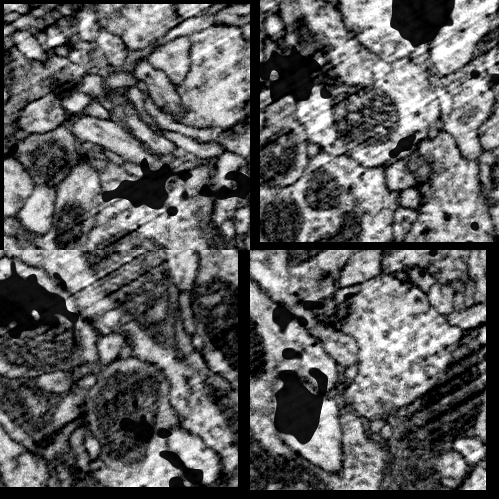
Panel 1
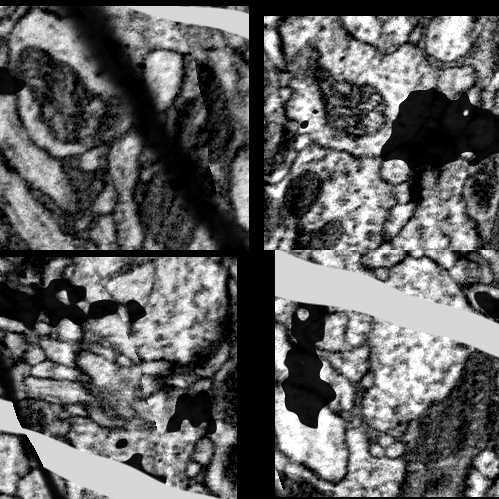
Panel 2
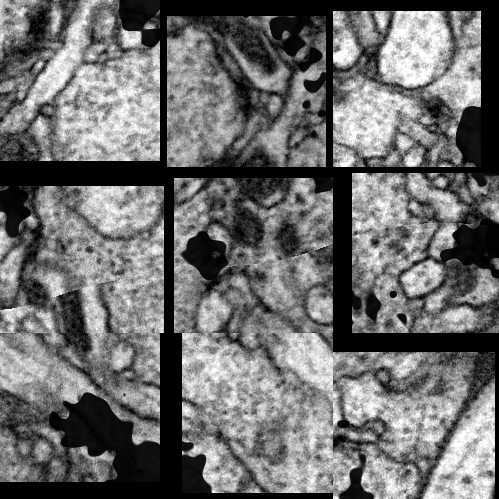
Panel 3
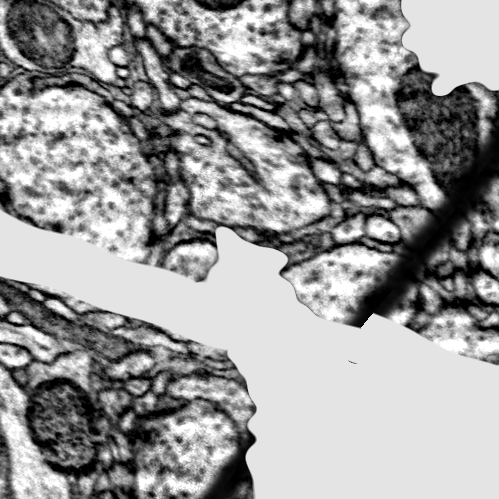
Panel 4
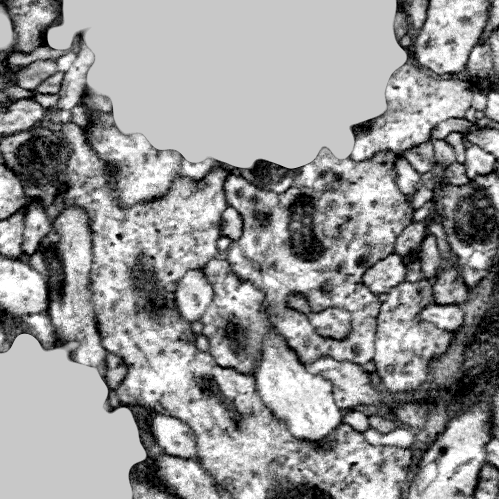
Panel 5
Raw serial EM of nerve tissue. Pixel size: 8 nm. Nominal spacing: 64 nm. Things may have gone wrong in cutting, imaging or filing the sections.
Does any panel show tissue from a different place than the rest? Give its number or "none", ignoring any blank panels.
4

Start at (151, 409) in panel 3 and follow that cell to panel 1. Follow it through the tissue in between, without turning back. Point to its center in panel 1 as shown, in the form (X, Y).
(201, 462)

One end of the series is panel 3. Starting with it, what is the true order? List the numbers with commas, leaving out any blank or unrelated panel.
3, 5, 2, 1

